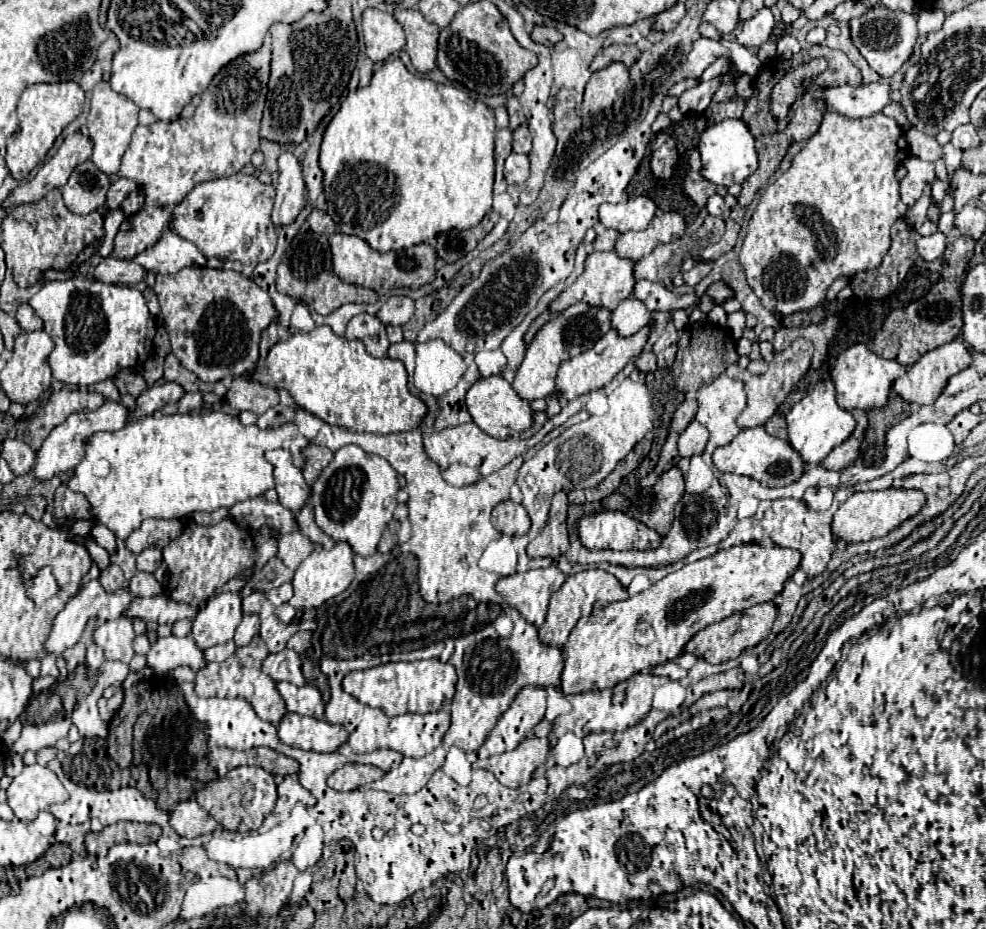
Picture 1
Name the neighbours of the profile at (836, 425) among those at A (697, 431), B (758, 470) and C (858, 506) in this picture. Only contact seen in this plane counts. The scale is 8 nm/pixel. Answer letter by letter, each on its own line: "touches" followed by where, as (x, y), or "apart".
A: apart
B: touches (796, 450)
C: apart

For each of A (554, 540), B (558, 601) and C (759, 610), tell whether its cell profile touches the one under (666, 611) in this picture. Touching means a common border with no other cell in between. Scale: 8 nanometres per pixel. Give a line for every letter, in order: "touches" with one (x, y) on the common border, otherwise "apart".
A: apart
B: touches (590, 614)
C: touches (723, 619)

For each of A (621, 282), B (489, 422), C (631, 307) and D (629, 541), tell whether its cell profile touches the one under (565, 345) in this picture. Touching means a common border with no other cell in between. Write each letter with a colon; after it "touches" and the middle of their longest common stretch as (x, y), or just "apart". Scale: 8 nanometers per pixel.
A: touches (584, 303)
B: touches (519, 394)
C: touches (611, 318)
D: apart

